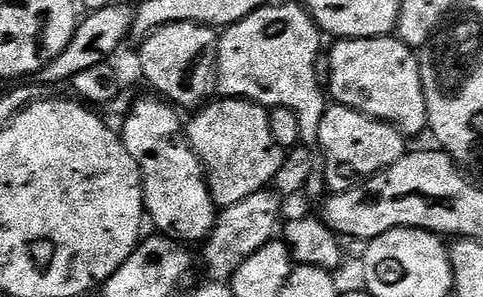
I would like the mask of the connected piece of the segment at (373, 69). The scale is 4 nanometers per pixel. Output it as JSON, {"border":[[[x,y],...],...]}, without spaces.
{"border":[[[393,34],[362,40],[337,40],[334,45],[327,52],[331,62],[331,82],[327,92],[333,104],[342,104],[376,120],[386,120],[409,138],[428,129],[421,62],[414,49],[408,48]]]}

